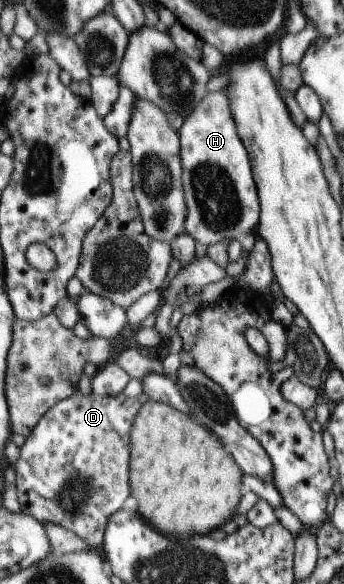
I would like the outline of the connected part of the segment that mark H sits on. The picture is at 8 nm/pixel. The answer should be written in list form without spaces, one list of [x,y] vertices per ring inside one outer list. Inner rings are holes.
[[[225,90],[209,92],[192,115],[185,118],[183,126],[178,130],[181,147],[183,148],[183,184],[188,204],[187,231],[200,244],[207,247],[218,243],[227,244],[230,240],[238,242],[250,231],[256,230],[260,223],[261,211],[259,189],[256,189],[251,155],[247,146],[240,139],[235,112],[232,111],[232,102]]]

